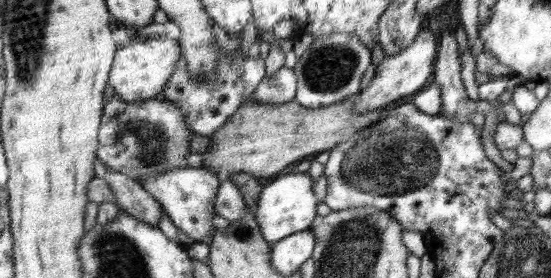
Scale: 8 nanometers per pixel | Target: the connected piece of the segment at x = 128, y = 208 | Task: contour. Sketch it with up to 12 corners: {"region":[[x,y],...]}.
{"region":[[96,162],[116,202],[159,228],[163,208],[140,182]]}

